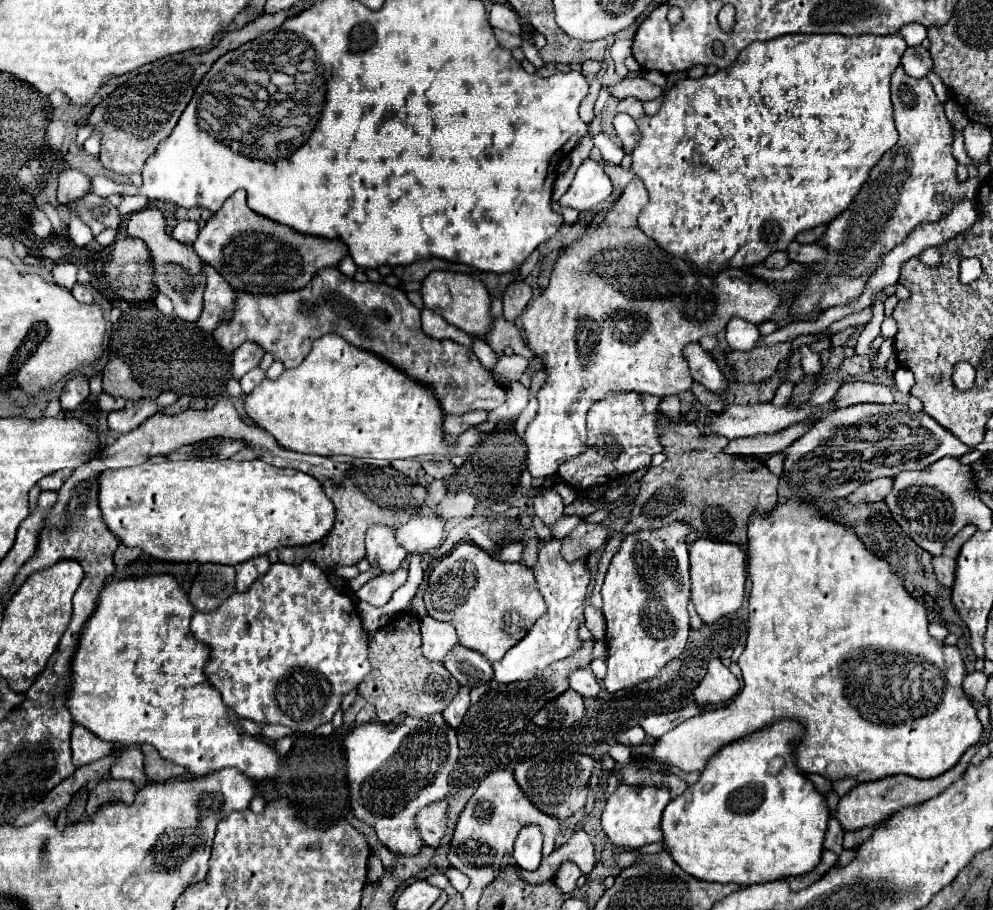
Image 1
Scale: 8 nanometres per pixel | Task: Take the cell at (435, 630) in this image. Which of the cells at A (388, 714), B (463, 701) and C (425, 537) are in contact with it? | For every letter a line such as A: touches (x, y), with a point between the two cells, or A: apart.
A: touches (421, 647)
B: apart
C: apart

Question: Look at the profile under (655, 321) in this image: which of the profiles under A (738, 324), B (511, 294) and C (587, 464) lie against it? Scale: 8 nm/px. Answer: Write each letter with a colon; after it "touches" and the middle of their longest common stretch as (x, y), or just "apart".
A: touches (742, 318)
B: touches (526, 307)
C: touches (589, 410)

